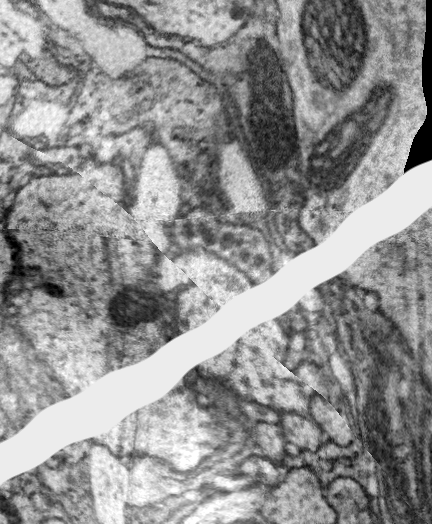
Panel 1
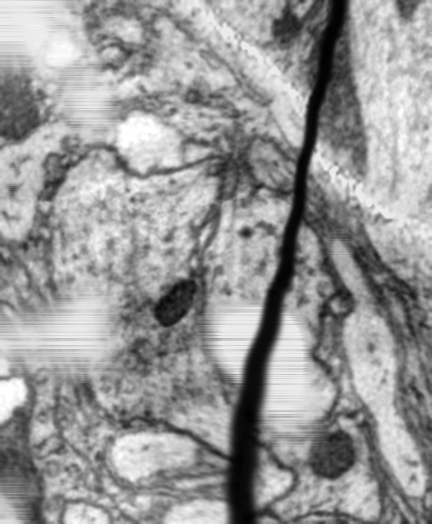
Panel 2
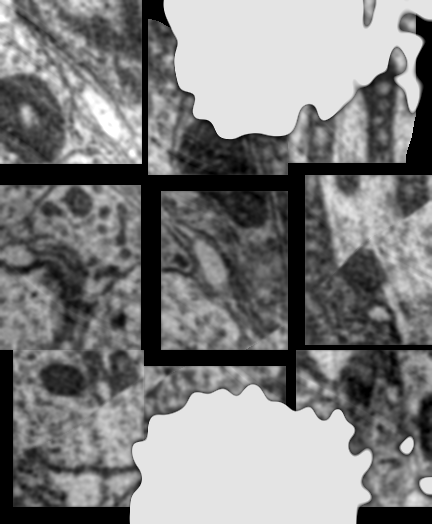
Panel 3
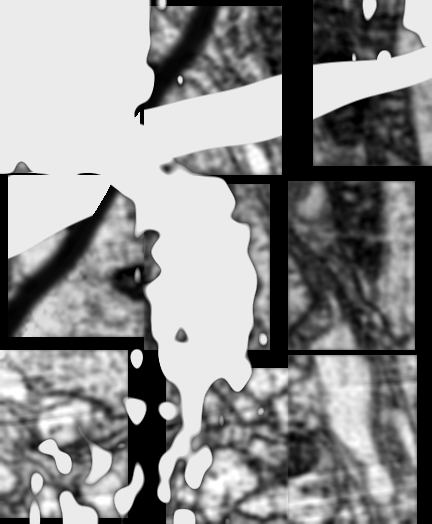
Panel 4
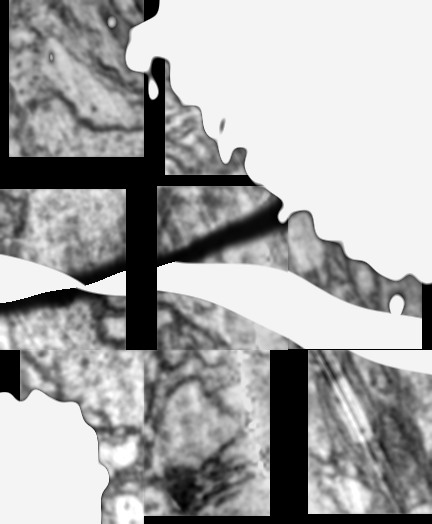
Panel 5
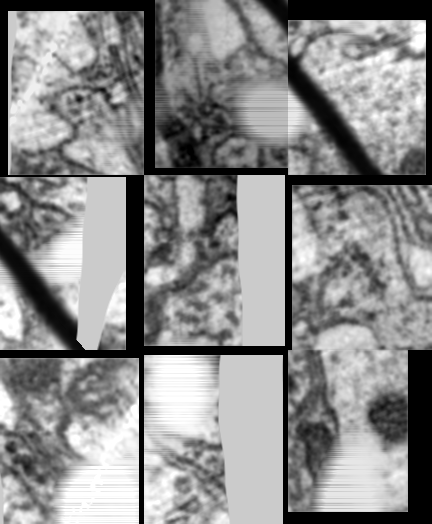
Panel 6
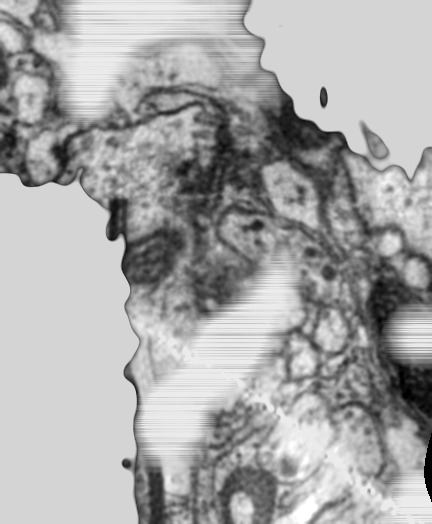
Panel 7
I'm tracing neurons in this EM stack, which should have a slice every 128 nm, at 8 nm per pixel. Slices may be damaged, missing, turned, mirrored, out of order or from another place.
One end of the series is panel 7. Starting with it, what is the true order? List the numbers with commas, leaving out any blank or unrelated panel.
7, 1, 6, 5, 2, 4, 3

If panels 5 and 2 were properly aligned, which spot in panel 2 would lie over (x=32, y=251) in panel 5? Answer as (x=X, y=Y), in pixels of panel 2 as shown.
(x=78, y=220)

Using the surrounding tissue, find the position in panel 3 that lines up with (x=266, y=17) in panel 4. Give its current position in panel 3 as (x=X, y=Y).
(x=194, y=148)

